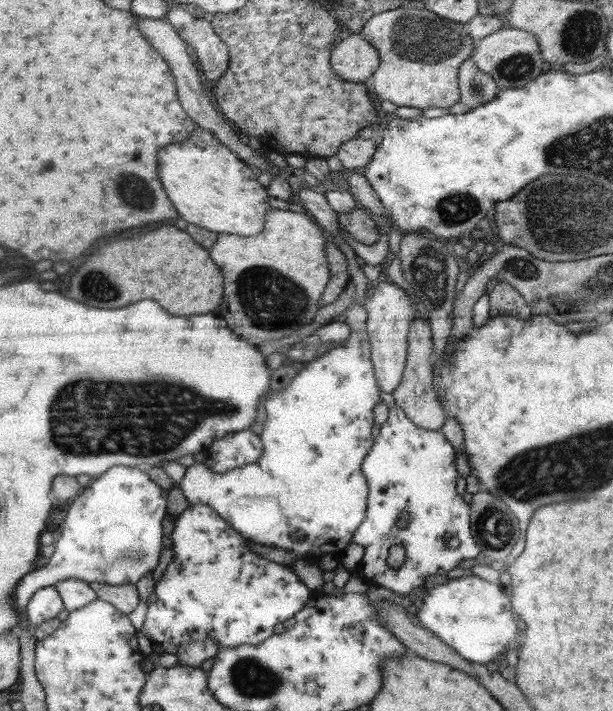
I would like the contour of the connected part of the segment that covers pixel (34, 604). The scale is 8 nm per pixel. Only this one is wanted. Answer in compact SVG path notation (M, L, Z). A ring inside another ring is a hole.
M56 587L39 588L26 605L26 616L31 628L40 626L43 622L56 618L64 609L64 602Z

